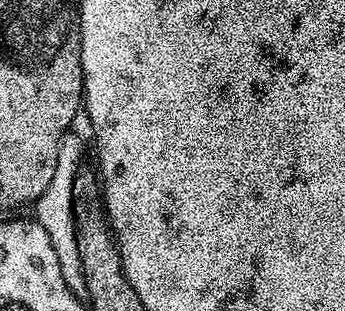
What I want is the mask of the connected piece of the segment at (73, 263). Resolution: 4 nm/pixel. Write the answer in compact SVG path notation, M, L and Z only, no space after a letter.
M75 132L64 134L62 143L58 147L58 167L54 167L54 179L46 191L34 203L34 219L44 228L46 235L50 235L50 244L54 247L54 255L58 255L58 267L62 267L62 279L71 287L73 293L84 293L84 272L82 259L78 255L78 226L76 224L76 192L74 183L76 176L82 171L80 165L84 161L84 145L75 137Z

